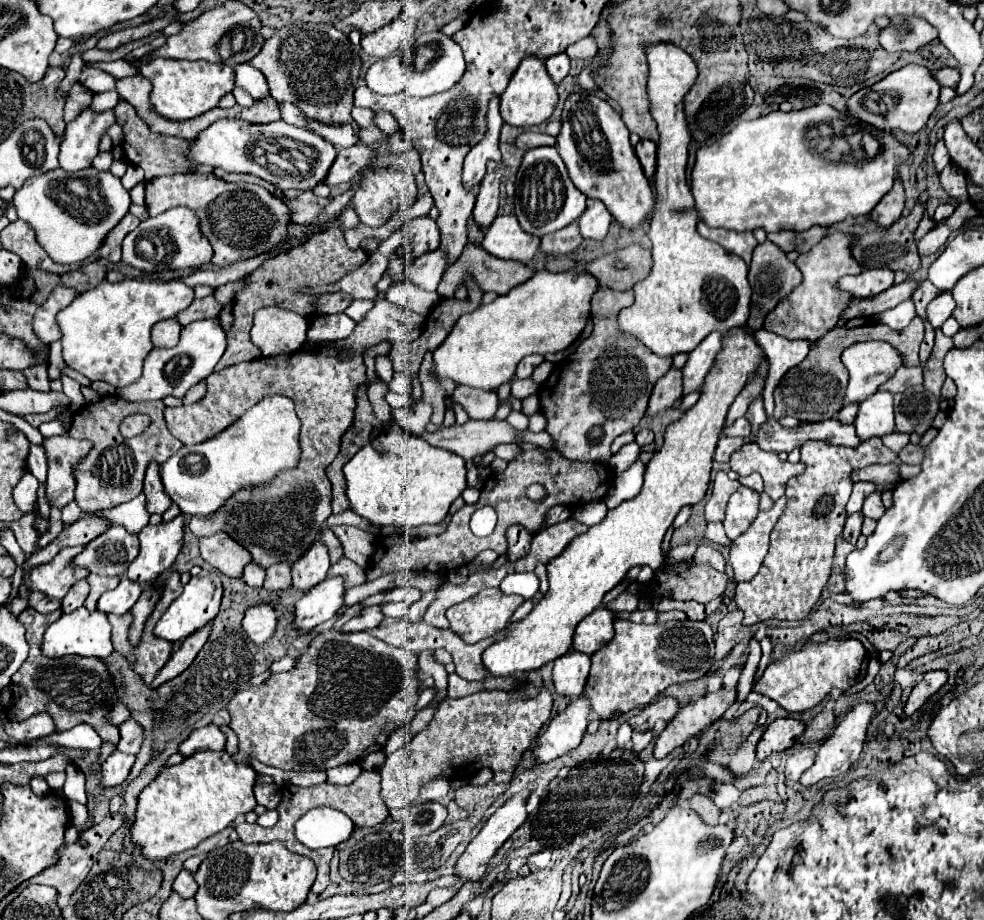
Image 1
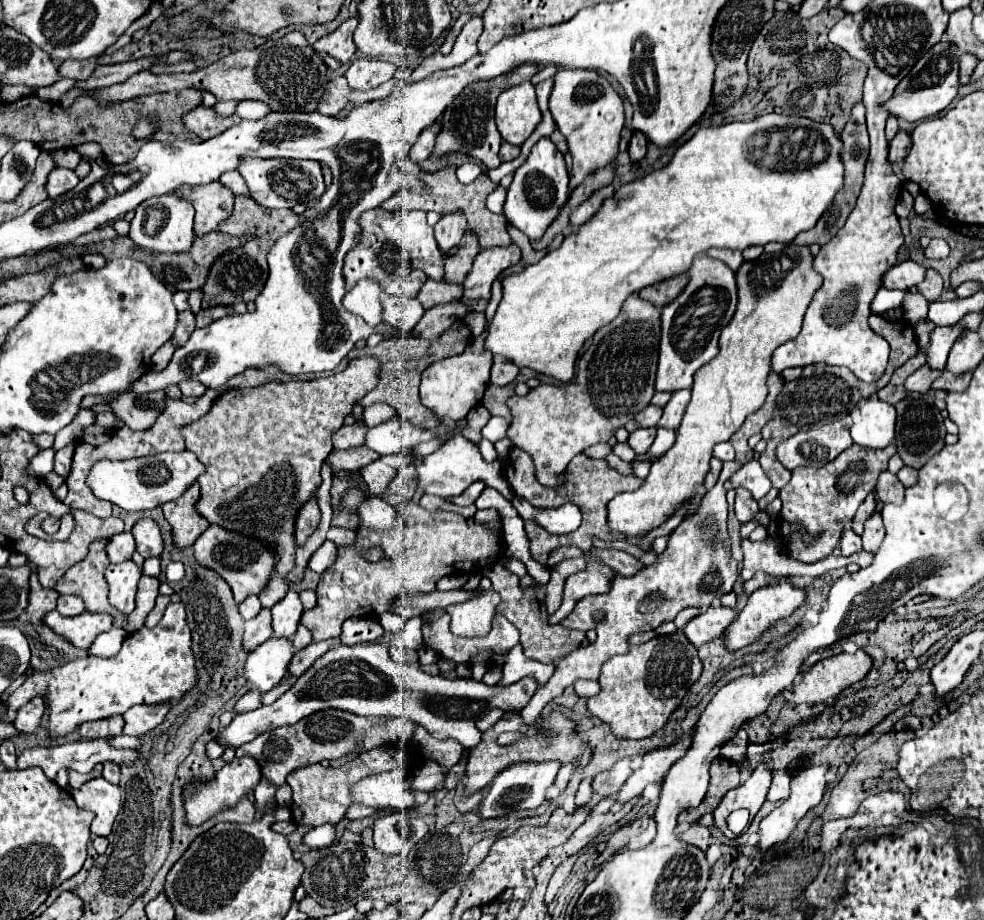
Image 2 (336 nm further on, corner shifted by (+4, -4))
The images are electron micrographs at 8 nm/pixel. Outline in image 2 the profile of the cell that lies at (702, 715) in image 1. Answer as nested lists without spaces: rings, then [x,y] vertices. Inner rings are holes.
[[[686,738],[686,740],[676,742],[674,746],[660,748],[660,750],[654,750],[654,752],[644,754],[640,768],[634,768],[634,772],[630,774],[630,778],[626,780],[626,784],[624,784],[622,790],[618,792],[616,802],[626,804],[628,800],[638,798],[638,796],[642,794],[642,790],[644,790],[648,784],[660,782],[660,780],[666,776],[666,772],[672,768],[672,764],[674,764],[680,756],[684,756],[684,752],[688,750],[688,744],[690,744],[690,742],[692,742],[692,740]]]

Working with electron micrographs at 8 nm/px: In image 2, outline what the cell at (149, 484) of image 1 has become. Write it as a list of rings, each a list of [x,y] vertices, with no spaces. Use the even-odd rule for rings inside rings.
[[[144,518],[144,520],[138,520],[132,528],[132,536],[136,540],[136,552],[146,560],[146,558],[160,558],[162,554],[162,536],[160,536],[160,528],[154,520],[150,518]]]

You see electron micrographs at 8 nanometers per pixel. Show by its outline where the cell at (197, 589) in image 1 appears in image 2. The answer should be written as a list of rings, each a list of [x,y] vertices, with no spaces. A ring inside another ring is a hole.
[[[168,604],[164,618],[160,620],[158,626],[150,628],[140,628],[134,634],[128,634],[120,652],[112,658],[94,658],[94,656],[86,656],[86,658],[76,658],[72,662],[66,662],[62,666],[56,666],[52,670],[34,670],[26,682],[6,700],[6,714],[2,716],[4,722],[14,724],[16,720],[16,712],[30,702],[34,696],[40,696],[48,702],[48,728],[46,728],[46,736],[56,740],[56,738],[64,738],[70,732],[74,732],[74,728],[78,728],[80,724],[88,722],[88,720],[104,720],[110,716],[118,716],[124,714],[128,708],[132,708],[134,704],[178,704],[186,692],[190,692],[198,682],[198,670],[196,670],[196,660],[194,660],[194,652],[192,652],[192,636],[190,636],[190,628],[186,624],[186,612],[184,612],[184,604]]]

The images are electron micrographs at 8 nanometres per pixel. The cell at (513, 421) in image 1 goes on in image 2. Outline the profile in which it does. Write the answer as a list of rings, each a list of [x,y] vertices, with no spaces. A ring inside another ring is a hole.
[[[494,416],[494,418],[490,418],[490,422],[482,428],[482,436],[484,436],[486,440],[490,440],[490,442],[498,442],[498,440],[502,440],[502,438],[506,436],[506,428],[508,428],[508,424]]]

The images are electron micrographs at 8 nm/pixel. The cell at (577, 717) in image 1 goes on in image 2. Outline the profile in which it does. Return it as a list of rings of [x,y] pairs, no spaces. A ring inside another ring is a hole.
[[[548,762],[548,764],[514,764],[508,768],[508,772],[502,772],[492,782],[490,790],[484,792],[478,816],[480,818],[498,818],[506,816],[514,810],[532,810],[538,808],[546,800],[546,790],[554,784],[554,778],[560,770],[560,764]]]

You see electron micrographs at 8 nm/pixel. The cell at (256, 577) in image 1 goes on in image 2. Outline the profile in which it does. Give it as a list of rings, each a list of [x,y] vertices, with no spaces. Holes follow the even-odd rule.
[[[250,596],[250,600],[240,604],[240,614],[242,614],[244,620],[250,620],[250,618],[254,618],[260,612],[260,608],[262,608],[260,600],[256,596]]]

